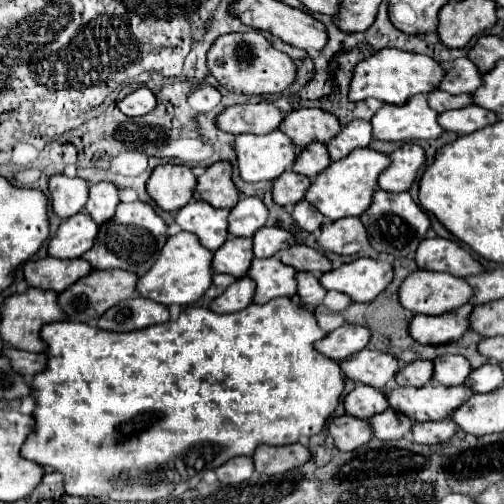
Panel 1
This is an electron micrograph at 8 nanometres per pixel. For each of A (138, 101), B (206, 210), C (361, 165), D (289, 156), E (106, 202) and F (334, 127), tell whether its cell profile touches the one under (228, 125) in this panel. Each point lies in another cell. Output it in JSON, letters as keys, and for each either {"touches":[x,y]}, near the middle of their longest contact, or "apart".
{"A":"apart","B":"apart","C":"apart","D":{"touches":[255,134]},"E":"apart","F":{"touches":[280,122]}}

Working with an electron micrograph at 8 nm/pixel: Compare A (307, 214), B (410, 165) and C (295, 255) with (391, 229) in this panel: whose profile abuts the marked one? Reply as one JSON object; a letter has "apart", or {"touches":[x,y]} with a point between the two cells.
{"A":"apart","B":{"touches":[391,191]},"C":"apart"}

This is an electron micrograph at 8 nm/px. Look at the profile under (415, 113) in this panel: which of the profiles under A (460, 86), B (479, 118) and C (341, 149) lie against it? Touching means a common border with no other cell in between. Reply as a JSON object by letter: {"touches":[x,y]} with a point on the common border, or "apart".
{"A":"apart","B":{"touches":[439,123]},"C":{"touches":[372,129]}}

